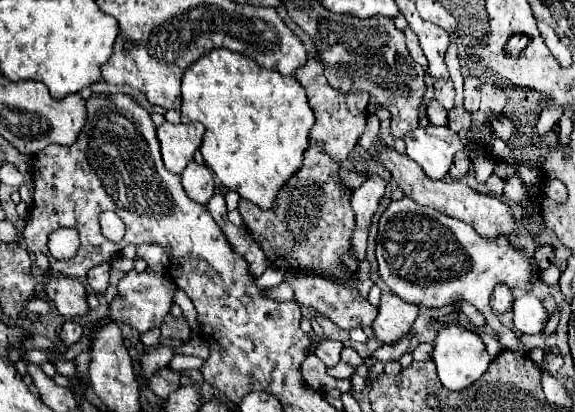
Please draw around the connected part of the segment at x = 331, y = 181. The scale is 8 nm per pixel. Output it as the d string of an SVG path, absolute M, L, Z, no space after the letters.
M310 144L306 150L304 166L302 170L288 180L288 184L280 190L278 194L278 206L274 210L262 210L254 206L250 200L240 200L240 214L242 220L252 234L252 238L260 244L264 250L266 258L272 262L276 268L296 268L296 270L306 270L314 268L320 272L330 272L332 276L346 278L350 272L344 270L340 256L350 250L350 236L354 230L354 212L350 206L350 188L344 188L344 182L338 176L338 164L324 152L324 144Z

